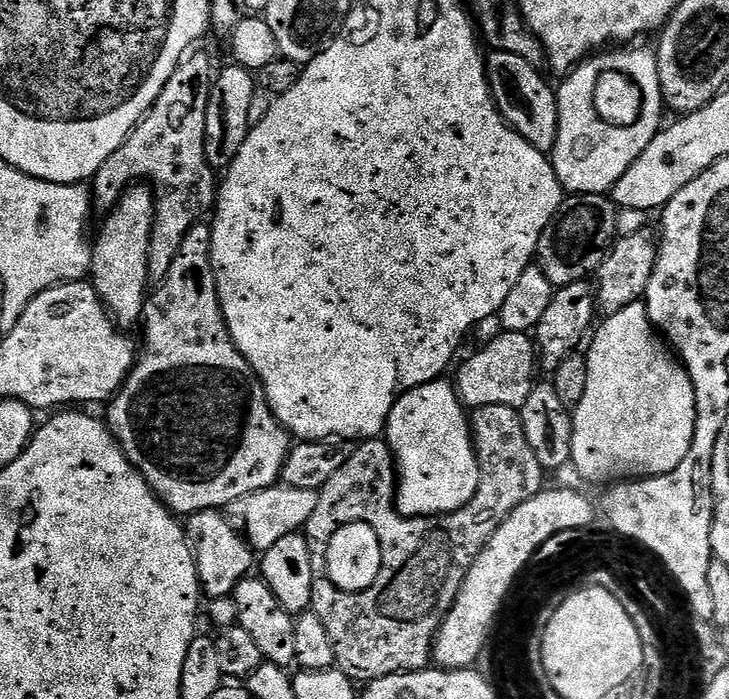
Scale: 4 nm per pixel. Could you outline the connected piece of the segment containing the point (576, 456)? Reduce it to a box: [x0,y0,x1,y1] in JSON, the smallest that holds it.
[572,303,696,486]

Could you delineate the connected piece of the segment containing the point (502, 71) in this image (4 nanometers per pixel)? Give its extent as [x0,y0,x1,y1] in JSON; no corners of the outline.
[486,51,558,154]

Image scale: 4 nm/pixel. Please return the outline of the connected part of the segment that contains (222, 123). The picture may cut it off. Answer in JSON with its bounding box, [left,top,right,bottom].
[206,63,258,170]

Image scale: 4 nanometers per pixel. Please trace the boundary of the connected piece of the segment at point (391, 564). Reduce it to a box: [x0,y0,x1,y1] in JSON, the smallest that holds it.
[302,406,546,682]

